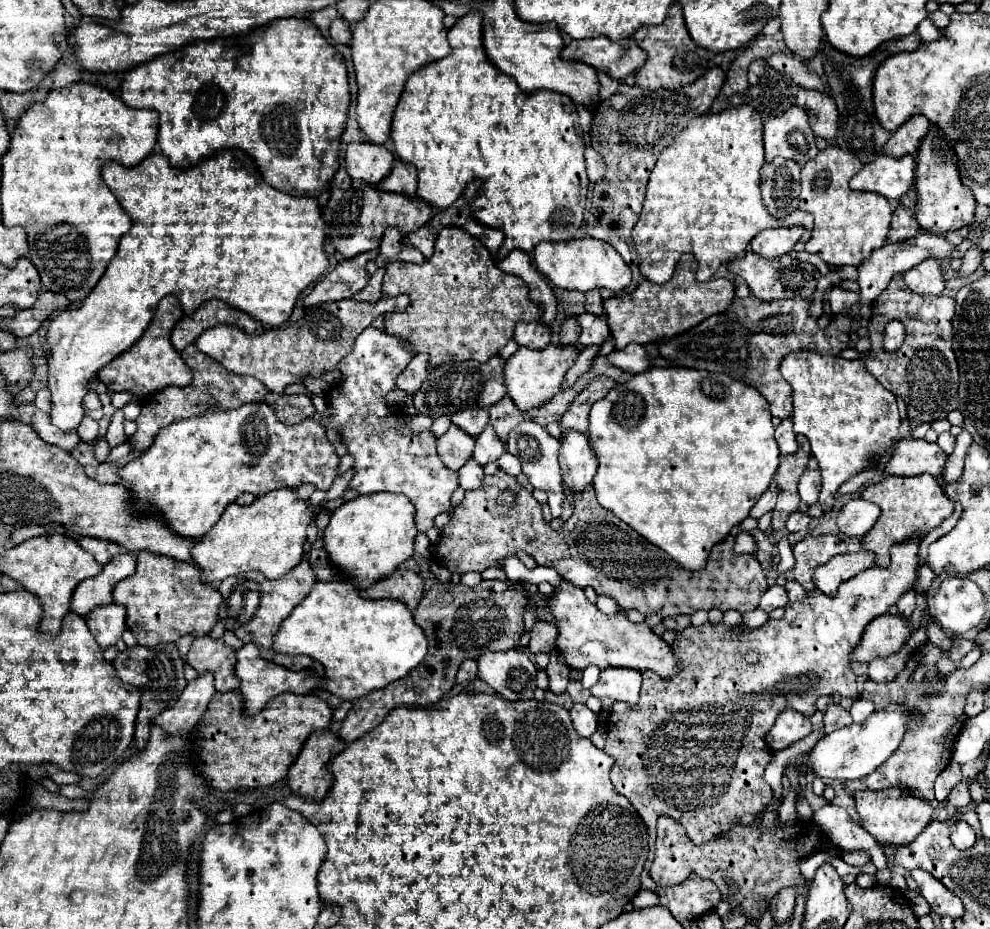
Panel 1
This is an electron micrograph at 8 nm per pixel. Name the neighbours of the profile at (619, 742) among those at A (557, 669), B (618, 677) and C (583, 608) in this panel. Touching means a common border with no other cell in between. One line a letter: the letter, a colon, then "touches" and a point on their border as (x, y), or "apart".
A: apart
B: touches (639, 694)
C: touches (671, 677)

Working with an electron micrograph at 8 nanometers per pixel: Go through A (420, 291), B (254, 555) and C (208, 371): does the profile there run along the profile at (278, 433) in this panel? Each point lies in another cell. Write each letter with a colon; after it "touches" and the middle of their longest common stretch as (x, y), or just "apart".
A: apart
B: touches (217, 519)
C: touches (198, 414)

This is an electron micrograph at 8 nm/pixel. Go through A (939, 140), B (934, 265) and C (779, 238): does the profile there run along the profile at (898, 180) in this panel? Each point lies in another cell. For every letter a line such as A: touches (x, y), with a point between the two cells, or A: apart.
A: touches (915, 169)
B: apart
C: apart

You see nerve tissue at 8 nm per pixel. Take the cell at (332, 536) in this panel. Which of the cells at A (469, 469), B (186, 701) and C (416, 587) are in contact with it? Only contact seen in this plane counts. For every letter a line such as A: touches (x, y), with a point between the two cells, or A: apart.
A: apart
B: apart
C: touches (377, 579)

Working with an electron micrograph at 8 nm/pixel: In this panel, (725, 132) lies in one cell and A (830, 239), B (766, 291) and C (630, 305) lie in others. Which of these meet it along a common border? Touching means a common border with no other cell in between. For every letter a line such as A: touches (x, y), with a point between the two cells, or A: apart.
A: touches (811, 214)
B: touches (736, 258)
C: touches (675, 267)

